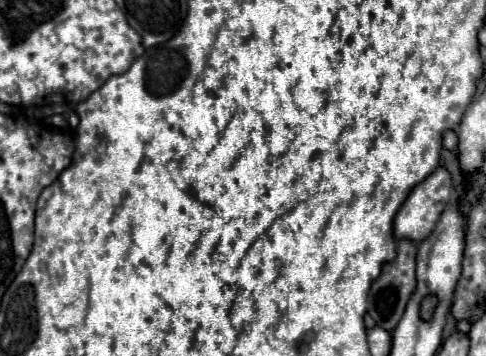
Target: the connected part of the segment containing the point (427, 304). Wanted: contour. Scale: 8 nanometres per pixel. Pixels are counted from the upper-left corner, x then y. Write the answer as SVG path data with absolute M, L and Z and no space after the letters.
M424 297L422 303L420 303L420 317L422 321L430 321L432 313L434 313L434 305L438 305L438 299L436 297Z

